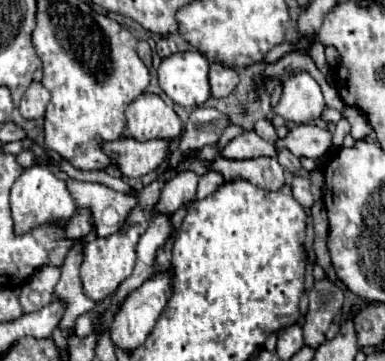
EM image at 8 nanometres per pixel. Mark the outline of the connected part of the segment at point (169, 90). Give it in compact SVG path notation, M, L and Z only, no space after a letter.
M178 51L162 59L158 81L162 91L180 107L202 107L210 95L210 63L200 51Z

